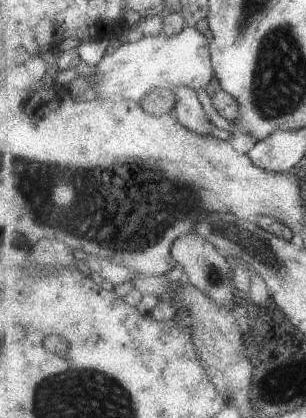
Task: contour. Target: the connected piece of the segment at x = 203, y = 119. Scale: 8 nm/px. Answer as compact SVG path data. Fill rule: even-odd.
M182 85L180 89L174 89L174 93L178 95L178 105L174 109L178 113L180 121L186 127L192 128L202 135L212 135L216 125L212 123L212 119L210 119L196 89Z

